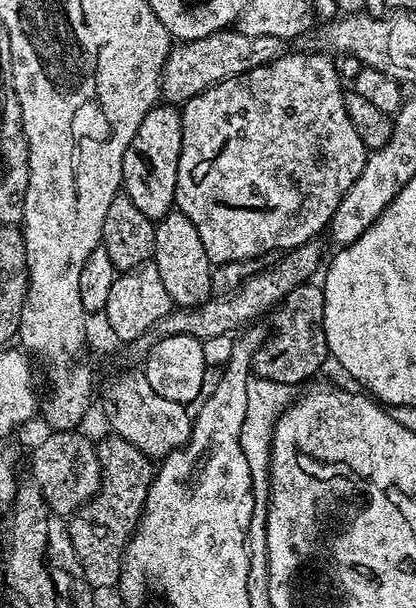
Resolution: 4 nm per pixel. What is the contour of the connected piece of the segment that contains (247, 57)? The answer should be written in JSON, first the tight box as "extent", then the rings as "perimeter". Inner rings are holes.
{"extent":[160,28,286,106],"perimeter":[[[235,28],[216,31],[206,38],[176,43],[167,54],[161,71],[160,99],[174,106],[184,105],[211,85],[269,64],[275,58],[285,55],[286,51],[286,41],[272,38],[271,35],[244,35]]]}

